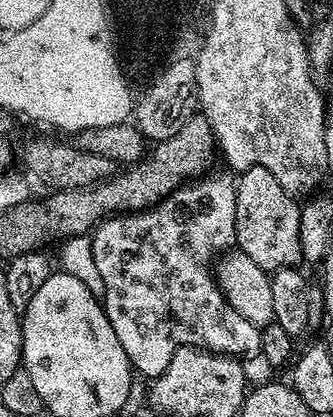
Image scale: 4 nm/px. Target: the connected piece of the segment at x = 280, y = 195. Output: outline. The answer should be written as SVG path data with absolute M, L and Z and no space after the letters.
M252 165L239 173L236 180L236 243L235 247L258 262L271 274L279 268L294 268L301 263L300 211L297 197L282 188L274 174L264 166Z

